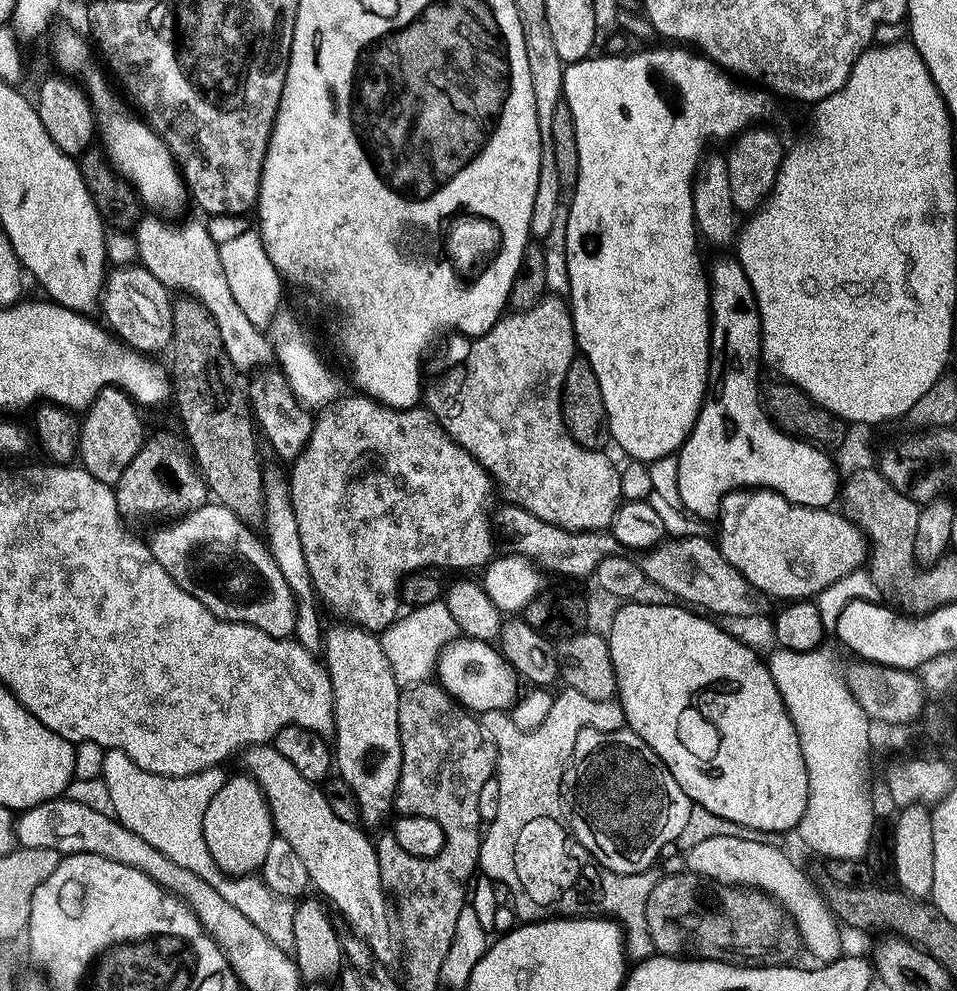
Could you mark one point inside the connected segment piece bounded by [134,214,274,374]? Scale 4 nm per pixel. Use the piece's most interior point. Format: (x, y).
(185, 256)

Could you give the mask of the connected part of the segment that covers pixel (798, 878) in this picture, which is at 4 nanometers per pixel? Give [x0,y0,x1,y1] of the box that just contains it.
[687,837,841,962]

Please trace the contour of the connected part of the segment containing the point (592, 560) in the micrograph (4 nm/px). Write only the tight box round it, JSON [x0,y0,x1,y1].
[494,503,618,576]

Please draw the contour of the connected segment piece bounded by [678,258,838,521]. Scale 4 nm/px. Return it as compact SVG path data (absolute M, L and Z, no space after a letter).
M729 258L729 260L716 260L712 264L710 264L710 271L707 273L706 279L708 281L708 287L710 289L710 355L708 357L708 391L704 394L704 401L702 402L702 406L700 407L700 413L698 414L698 418L694 422L694 426L692 427L692 433L688 435L687 438L684 439L684 445L680 447L678 453L678 491L681 494L681 502L683 504L684 512L688 513L689 516L693 516L700 521L711 521L713 517L717 515L720 511L720 503L722 502L725 495L728 492L732 492L736 489L756 489L756 488L769 488L776 491L778 494L782 494L786 497L790 502L794 502L795 504L801 504L802 506L806 506L807 508L827 508L833 502L832 499L837 499L838 496L838 480L836 484L836 472L832 469L832 460L827 451L822 448L815 448L812 444L809 444L808 441L799 439L795 436L789 436L787 432L780 431L779 428L776 427L775 424L772 423L771 420L768 419L767 412L764 411L764 406L762 403L762 383L760 384L760 368L762 369L762 353L760 351L760 315L758 314L758 302L754 298L754 290L750 286L750 278L746 278L746 270L742 270L742 266L740 265L739 260L735 258Z

